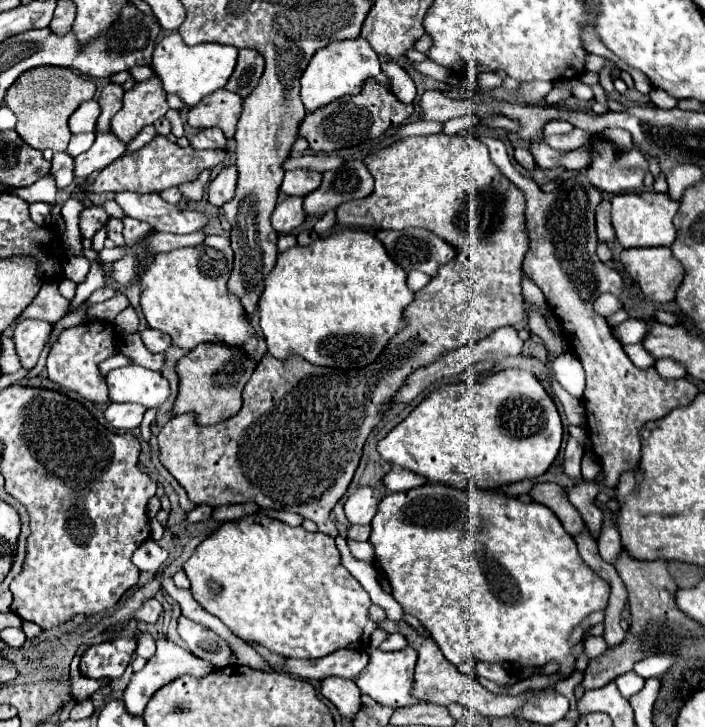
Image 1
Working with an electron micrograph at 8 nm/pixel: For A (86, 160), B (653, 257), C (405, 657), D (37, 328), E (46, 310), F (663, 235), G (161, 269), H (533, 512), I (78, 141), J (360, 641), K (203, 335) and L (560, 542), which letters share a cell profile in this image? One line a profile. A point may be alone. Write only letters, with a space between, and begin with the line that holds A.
A
B
C
D
E
F
G K
H L
I
J

